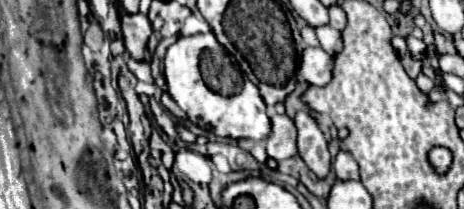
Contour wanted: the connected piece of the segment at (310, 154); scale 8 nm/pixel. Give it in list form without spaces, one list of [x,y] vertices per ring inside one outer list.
[[[298,111],[294,123],[298,129],[300,157],[320,179],[324,179],[328,175],[330,163],[332,163],[332,157],[328,153],[328,141],[324,139],[324,133],[320,131],[316,119],[306,111]]]

